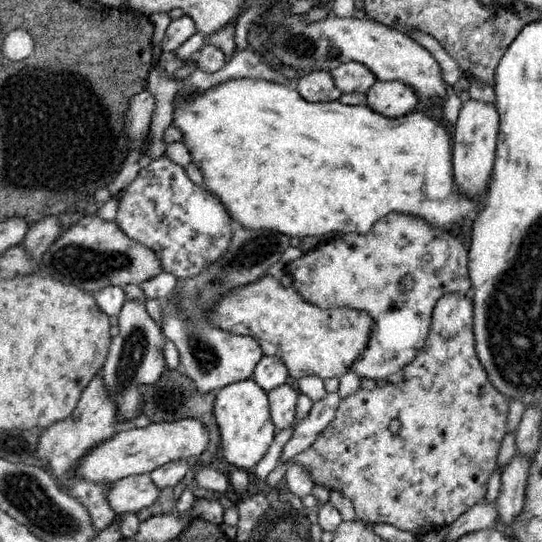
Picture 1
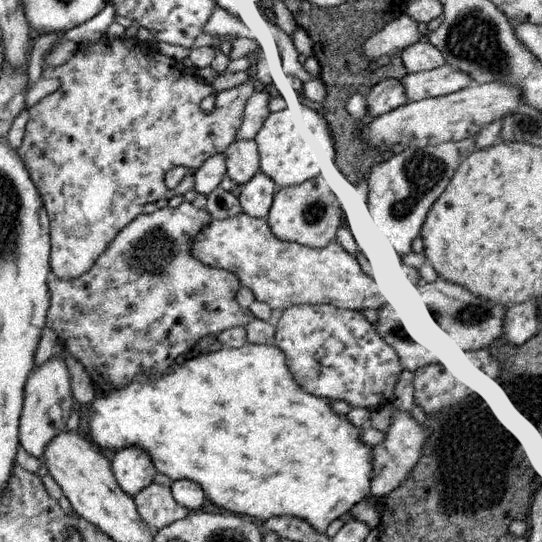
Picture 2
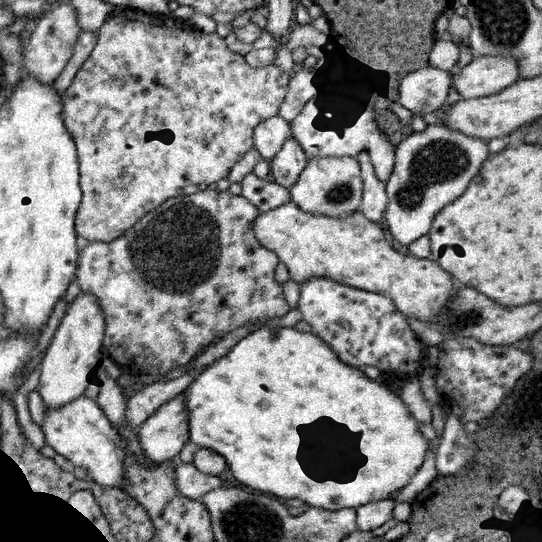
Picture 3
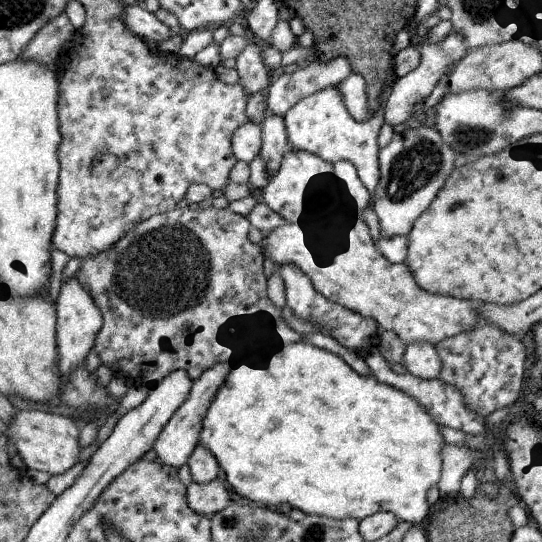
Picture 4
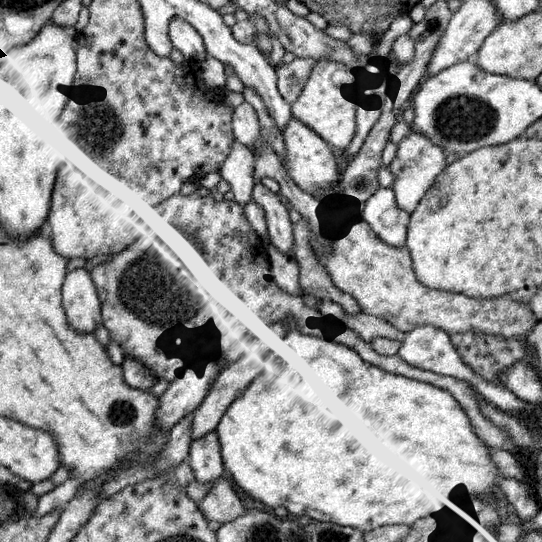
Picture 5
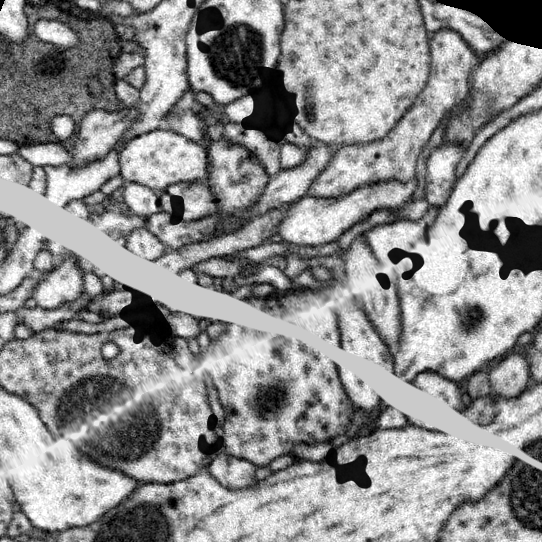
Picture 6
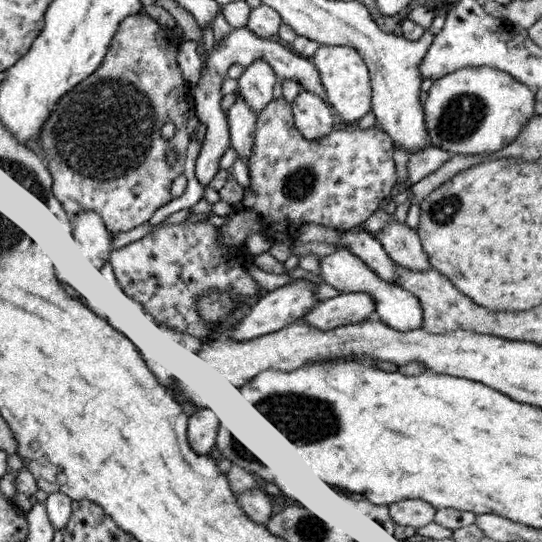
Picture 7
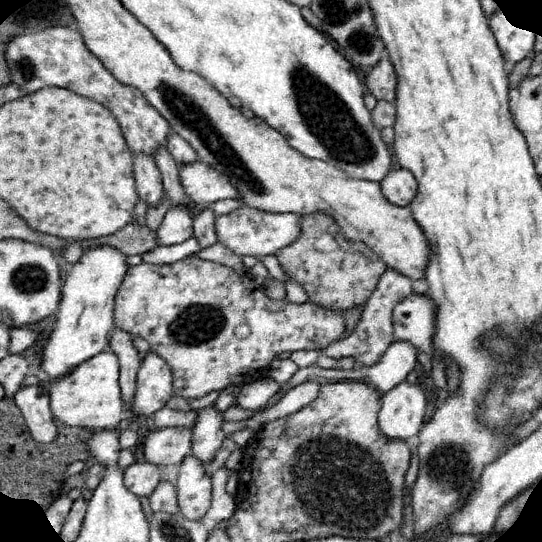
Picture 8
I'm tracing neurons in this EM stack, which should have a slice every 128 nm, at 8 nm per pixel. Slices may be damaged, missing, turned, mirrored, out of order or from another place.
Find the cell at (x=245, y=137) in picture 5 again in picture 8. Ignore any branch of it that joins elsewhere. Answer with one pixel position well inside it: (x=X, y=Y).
(x=164, y=445)

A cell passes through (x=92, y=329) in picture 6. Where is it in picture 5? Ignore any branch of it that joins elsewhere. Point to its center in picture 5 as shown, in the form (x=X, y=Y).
(x=159, y=6)

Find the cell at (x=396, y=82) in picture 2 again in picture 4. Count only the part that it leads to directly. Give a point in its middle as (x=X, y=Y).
(x=410, y=90)

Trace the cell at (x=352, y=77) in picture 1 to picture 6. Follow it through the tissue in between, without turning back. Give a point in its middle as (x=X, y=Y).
(x=512, y=377)

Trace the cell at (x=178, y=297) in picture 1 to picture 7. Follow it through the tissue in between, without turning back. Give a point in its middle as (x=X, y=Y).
(x=314, y=118)

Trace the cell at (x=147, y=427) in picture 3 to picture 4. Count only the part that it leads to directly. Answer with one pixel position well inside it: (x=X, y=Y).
(x=178, y=440)

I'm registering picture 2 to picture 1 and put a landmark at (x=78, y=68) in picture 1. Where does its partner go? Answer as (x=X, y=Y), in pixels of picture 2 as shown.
(x=434, y=516)

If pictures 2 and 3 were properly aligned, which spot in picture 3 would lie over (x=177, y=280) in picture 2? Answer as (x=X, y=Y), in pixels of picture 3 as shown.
(x=199, y=261)

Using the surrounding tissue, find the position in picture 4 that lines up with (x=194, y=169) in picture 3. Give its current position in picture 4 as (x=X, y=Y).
(x=173, y=185)

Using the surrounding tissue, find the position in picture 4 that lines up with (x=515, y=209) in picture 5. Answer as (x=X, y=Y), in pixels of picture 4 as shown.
(x=512, y=222)

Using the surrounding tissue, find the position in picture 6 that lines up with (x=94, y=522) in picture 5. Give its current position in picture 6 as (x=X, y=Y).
(x=462, y=541)

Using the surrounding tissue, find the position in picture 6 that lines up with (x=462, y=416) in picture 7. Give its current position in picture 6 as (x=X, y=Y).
(x=507, y=169)

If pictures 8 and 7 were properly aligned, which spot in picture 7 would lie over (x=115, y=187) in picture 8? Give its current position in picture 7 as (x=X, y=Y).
(x=451, y=246)

